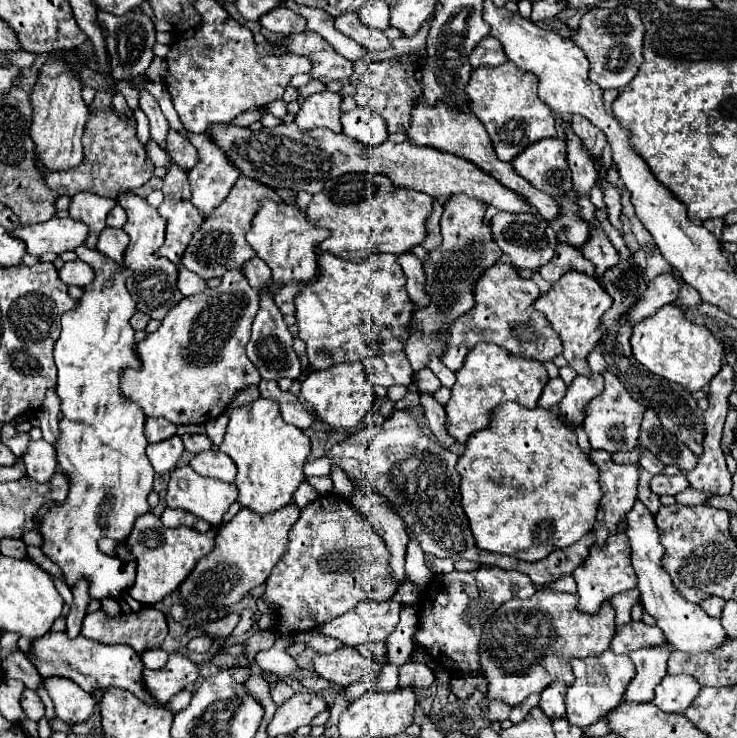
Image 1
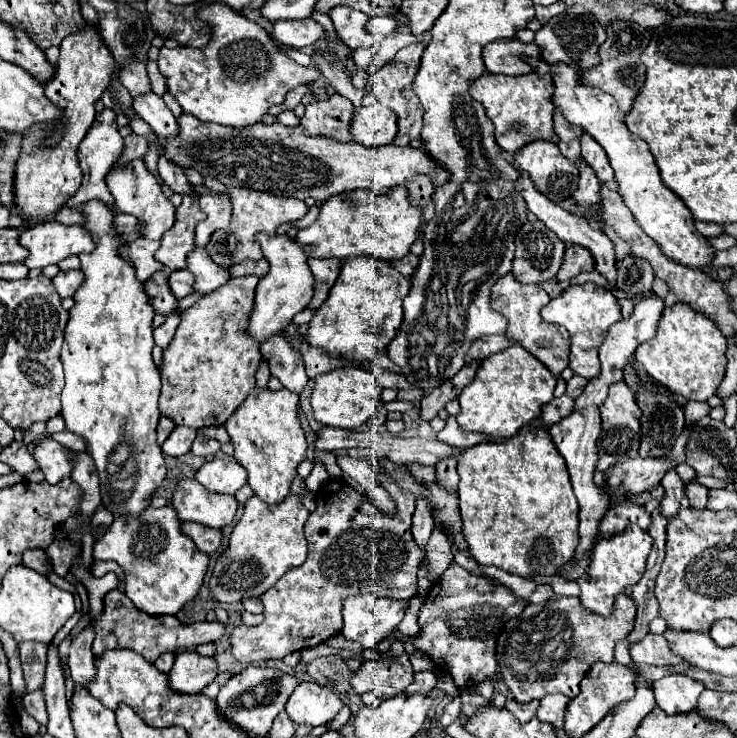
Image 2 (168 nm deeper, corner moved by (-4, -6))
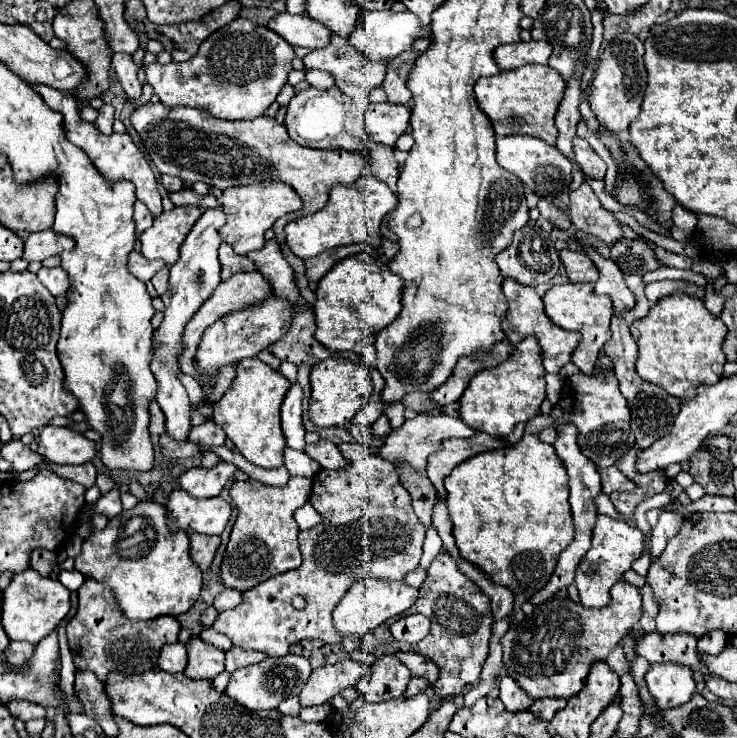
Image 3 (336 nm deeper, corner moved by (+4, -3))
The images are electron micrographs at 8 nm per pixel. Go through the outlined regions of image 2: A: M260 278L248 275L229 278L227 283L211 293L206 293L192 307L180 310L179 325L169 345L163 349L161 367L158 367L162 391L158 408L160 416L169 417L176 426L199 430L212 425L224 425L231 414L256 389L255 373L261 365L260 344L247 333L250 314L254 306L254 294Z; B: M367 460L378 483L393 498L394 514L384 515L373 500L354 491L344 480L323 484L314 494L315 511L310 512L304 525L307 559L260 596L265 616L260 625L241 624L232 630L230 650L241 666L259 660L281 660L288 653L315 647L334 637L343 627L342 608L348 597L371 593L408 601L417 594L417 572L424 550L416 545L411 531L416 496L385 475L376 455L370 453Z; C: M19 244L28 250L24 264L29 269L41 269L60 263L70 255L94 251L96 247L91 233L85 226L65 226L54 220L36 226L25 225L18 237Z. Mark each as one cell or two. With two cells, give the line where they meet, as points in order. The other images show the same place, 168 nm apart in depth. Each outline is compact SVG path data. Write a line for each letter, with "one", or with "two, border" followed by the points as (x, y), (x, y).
A: one
B: one
C: one

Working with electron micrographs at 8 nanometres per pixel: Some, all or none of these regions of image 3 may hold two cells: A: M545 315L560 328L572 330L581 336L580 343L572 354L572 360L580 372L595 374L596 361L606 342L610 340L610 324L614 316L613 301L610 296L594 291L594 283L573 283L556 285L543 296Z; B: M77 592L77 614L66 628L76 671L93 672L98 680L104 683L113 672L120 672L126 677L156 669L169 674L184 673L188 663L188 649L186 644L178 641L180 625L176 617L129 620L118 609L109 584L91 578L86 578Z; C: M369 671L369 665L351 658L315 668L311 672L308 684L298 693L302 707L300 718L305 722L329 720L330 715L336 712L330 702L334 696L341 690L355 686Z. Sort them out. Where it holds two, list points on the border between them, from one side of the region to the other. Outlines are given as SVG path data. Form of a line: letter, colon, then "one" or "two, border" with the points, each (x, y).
A: one
B: two, border (178, 641), (168, 643), (159, 652), (157, 658), (158, 668)
C: two, border (330, 703), (326, 701), (302, 707)

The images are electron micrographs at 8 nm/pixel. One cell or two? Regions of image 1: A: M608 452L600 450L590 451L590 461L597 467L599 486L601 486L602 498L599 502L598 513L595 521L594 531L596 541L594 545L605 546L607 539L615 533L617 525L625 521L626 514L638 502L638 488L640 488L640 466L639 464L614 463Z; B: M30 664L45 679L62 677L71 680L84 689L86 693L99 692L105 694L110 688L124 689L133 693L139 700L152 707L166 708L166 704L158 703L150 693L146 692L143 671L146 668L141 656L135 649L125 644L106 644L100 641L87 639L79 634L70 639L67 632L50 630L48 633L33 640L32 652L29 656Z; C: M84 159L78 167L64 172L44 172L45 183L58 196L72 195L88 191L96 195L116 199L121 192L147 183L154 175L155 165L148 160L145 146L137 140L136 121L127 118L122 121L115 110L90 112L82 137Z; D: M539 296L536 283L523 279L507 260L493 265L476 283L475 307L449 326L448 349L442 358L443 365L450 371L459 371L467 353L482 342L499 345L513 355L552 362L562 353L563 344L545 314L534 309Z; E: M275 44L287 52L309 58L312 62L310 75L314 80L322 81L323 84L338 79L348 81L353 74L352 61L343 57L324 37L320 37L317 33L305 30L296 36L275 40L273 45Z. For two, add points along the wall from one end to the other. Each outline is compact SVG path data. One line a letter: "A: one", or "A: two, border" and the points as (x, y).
A: one
B: one
C: one
D: one
E: one

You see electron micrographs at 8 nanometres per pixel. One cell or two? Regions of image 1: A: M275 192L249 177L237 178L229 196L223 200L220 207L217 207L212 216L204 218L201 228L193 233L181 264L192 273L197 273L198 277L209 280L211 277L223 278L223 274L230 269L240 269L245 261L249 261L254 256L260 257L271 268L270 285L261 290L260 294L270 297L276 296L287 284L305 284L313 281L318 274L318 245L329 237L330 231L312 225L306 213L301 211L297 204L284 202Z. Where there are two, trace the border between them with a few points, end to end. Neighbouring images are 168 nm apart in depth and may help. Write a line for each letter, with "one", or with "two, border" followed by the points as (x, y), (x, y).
A: two, border (283, 202), (265, 198), (252, 217), (245, 233), (245, 240), (256, 255)

